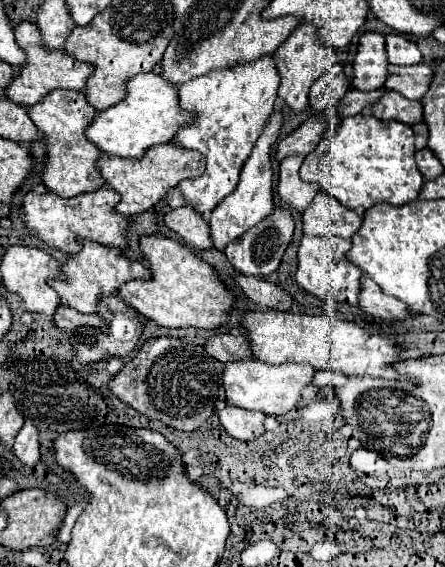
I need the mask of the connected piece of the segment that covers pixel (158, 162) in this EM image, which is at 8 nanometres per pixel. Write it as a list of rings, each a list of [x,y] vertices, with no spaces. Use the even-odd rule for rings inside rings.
[[[159,144],[151,146],[141,158],[99,158],[99,162],[95,162],[95,168],[99,170],[105,184],[121,194],[121,202],[115,206],[115,212],[133,216],[149,210],[165,196],[167,188],[177,186],[177,182],[181,182],[183,178],[203,174],[203,156],[199,152],[187,152],[175,144]]]

